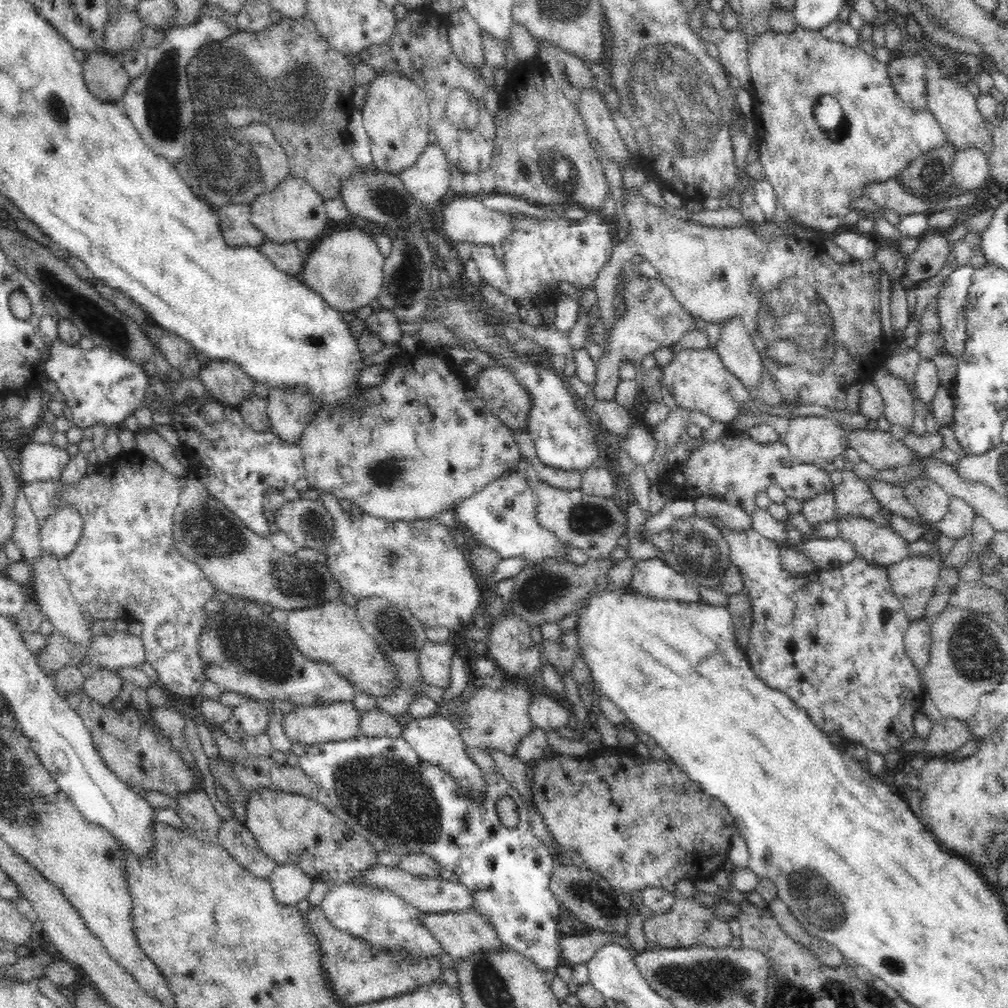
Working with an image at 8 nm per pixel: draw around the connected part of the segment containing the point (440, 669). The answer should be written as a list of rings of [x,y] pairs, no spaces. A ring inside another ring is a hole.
[[[424,642],[418,652],[418,665],[423,681],[431,686],[446,689],[450,686],[451,661],[455,648],[448,642]]]

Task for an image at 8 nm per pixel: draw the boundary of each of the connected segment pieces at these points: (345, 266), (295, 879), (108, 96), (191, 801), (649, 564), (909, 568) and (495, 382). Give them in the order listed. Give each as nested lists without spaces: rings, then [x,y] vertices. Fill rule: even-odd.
[[[358,228],[340,232],[336,230],[330,236],[322,238],[313,249],[303,264],[299,278],[316,291],[328,306],[340,313],[356,312],[359,308],[370,306],[379,296],[384,285],[385,256],[370,232]]]
[[[276,864],[268,879],[277,902],[291,907],[306,899],[314,881],[300,867],[292,864]]]
[[[102,52],[86,54],[83,75],[88,90],[102,102],[108,103],[121,103],[132,79],[121,59]]]
[[[203,788],[176,797],[175,802],[175,813],[182,818],[187,824],[187,828],[192,830],[192,832],[202,832],[203,830],[203,832],[207,832],[207,834],[216,835],[218,830],[220,830],[219,826],[222,818],[214,811],[214,806]]]
[[[658,557],[636,561],[630,585],[640,594],[700,602],[699,585],[679,572],[668,560]]]
[[[910,555],[908,558],[896,562],[896,564],[887,566],[892,590],[903,603],[904,612],[911,621],[924,618],[924,608],[935,592],[940,572],[942,572],[942,561],[936,555]]]
[[[497,365],[483,368],[476,376],[476,386],[471,388],[504,424],[512,430],[525,430],[529,396],[512,373]]]

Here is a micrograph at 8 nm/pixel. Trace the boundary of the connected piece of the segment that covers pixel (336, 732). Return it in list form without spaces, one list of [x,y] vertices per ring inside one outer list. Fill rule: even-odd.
[[[334,702],[322,706],[295,707],[284,715],[283,729],[292,742],[308,745],[334,741],[348,741],[351,738],[362,737],[363,712],[353,706],[354,702]]]

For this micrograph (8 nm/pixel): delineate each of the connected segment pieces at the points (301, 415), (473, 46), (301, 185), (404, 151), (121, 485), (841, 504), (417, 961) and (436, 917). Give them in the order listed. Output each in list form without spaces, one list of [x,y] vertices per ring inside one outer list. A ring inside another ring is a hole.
[[[290,388],[270,390],[267,399],[269,430],[287,444],[296,444],[318,412],[312,396],[303,388]]]
[[[464,8],[448,13],[448,38],[453,53],[466,67],[479,69],[485,62],[481,26]]]
[[[289,176],[275,190],[260,194],[251,204],[251,218],[256,228],[264,232],[267,241],[278,244],[296,243],[299,240],[314,241],[322,236],[330,221],[325,201],[319,192],[299,176]]]
[[[398,72],[377,73],[369,83],[361,113],[370,138],[373,162],[378,171],[399,175],[414,166],[428,142],[429,101],[424,91],[413,81]]]
[[[138,450],[133,451],[132,454],[118,456],[112,462],[112,466],[107,468],[109,473],[99,474],[95,470],[83,476],[77,484],[61,484],[56,480],[38,481],[23,485],[22,490],[34,514],[42,522],[64,505],[74,507],[82,515],[84,521],[82,536],[75,549],[59,560],[58,568],[61,576],[68,581],[69,589],[86,617],[97,621],[120,618],[127,622],[141,622],[147,662],[156,670],[158,684],[175,698],[198,696],[204,682],[208,680],[203,658],[200,656],[202,634],[206,630],[206,620],[210,616],[204,609],[204,603],[213,598],[217,589],[211,585],[202,567],[184,557],[184,554],[179,553],[178,547],[174,546],[172,528],[174,528],[175,510],[179,506],[179,496],[183,489],[175,474]],[[165,622],[171,622],[177,632],[178,643],[173,651],[161,648],[155,635],[158,626]]]
[[[852,469],[841,471],[842,482],[834,487],[836,501],[833,520],[852,514],[856,518],[872,518],[882,508],[869,489],[868,477],[858,477]]]
[[[317,905],[311,907],[307,915],[307,922],[313,926],[316,937],[322,943],[322,965],[326,977],[330,979],[338,997],[348,1006],[363,1005],[379,1001],[383,998],[404,996],[421,986],[444,983],[441,975],[440,961],[431,958],[401,958],[395,954],[386,954],[375,948],[364,939],[353,937],[350,933],[342,933],[336,929],[325,917],[324,911]]]
[[[474,909],[460,913],[427,913],[422,916],[421,920],[423,920],[422,924],[425,924],[434,933],[434,937],[442,943],[444,952],[447,952],[455,963],[467,960],[468,957],[478,952],[502,952],[506,949],[492,920],[478,914]]]

